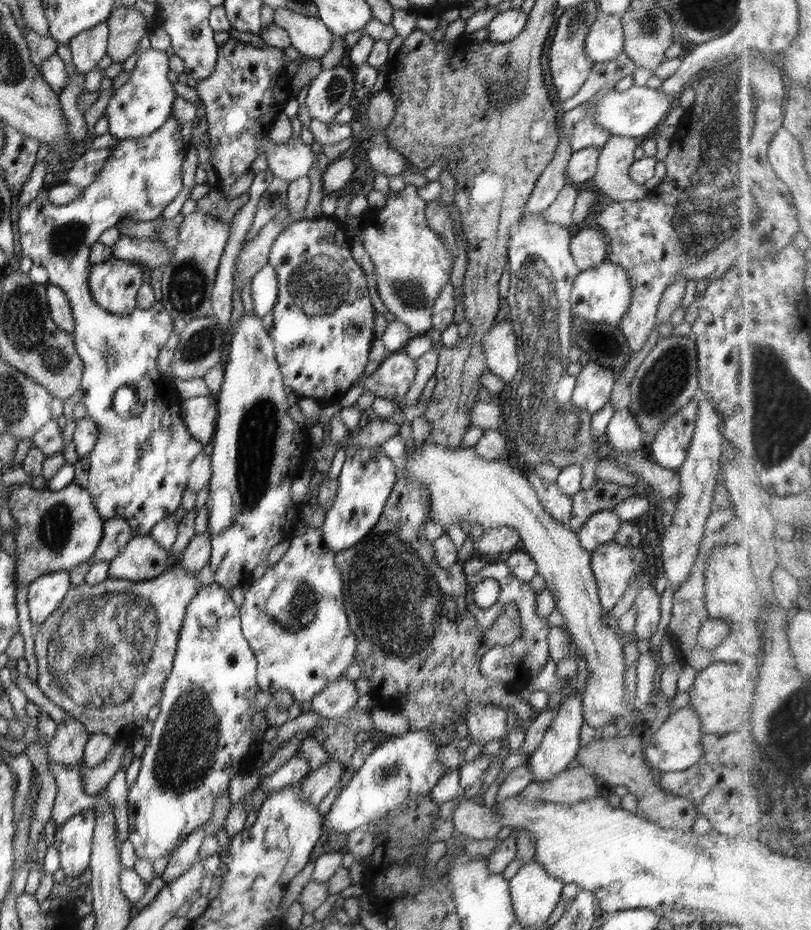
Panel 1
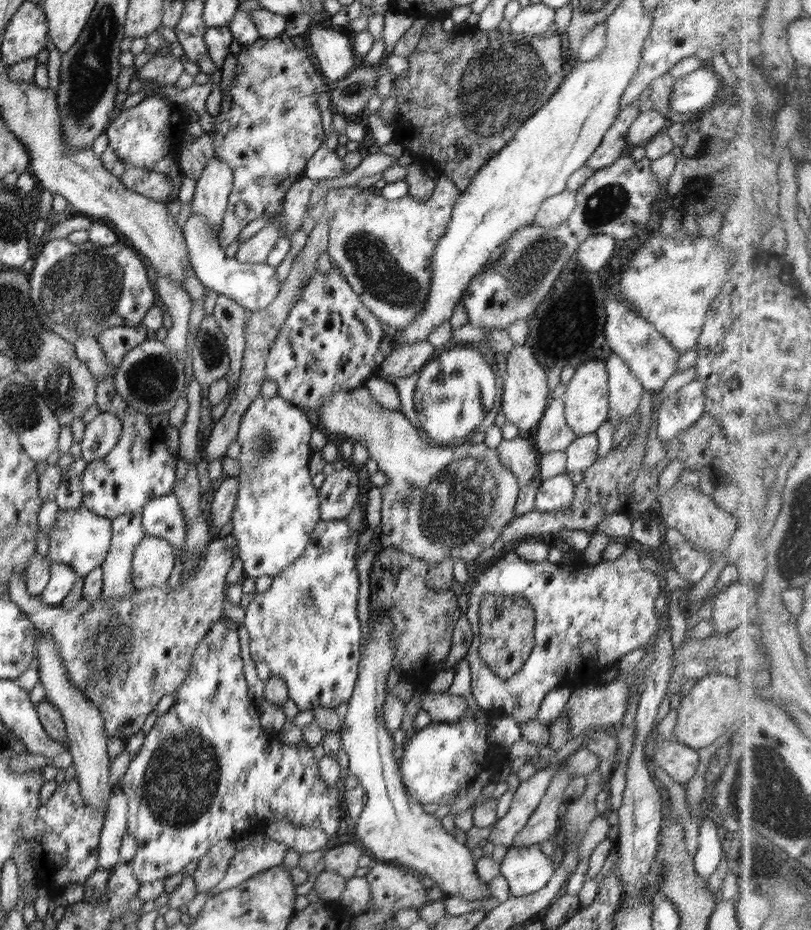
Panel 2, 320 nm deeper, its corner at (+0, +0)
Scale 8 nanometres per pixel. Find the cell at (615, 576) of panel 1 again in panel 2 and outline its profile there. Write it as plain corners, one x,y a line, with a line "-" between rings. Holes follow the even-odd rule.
627,547
623,554
614,561
602,560
596,566
581,563
576,570
572,570
559,563
554,564
548,559
544,562
528,562
516,551
510,551
501,555
500,560
494,566
485,567
484,572
478,578
472,579
467,586
469,602
466,616
472,630
473,640
465,659
471,672
471,696
474,697
478,709
485,712
490,709
500,710
500,714
514,719
518,727
521,727
526,721
536,717
541,702
553,688
564,685
574,691
583,685
597,684
600,673
614,666
620,657
638,648
648,649
658,637
658,631
663,627
664,621
667,621
667,617
660,612
656,614
655,600
662,594
660,578
656,572
644,570
643,564
640,563
640,555
646,555
646,552
-
486,595
524,598
530,603
536,615
534,649
522,668
508,679
502,679
491,672
488,665
485,665
479,657
478,609

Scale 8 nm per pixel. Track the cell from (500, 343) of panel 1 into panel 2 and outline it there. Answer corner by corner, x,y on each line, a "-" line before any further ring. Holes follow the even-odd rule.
516,345
507,353
507,375
502,384
501,412
507,418
507,424
515,426
522,432
532,431
537,433
541,430
545,410
549,405
552,392
548,389
546,370
536,362
532,350
528,345

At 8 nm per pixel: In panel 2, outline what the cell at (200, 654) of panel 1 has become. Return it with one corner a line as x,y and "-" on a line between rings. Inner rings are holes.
224,617
220,621
214,622
210,631
202,637
202,643
192,655
192,661
187,672
184,682
176,690
176,701
174,705
162,716
158,717
155,725
145,736
140,751
133,757
128,770
121,778
121,791
127,796
128,809
128,830
127,832
137,840
138,847
134,858
129,862
134,876
141,884
164,881
173,874
183,873
184,867
190,864
192,860
202,859
206,852
219,840
235,840
246,833
257,833
263,831
269,825
272,819
287,818
294,826
322,828
324,834
330,837
338,832
340,826
341,814
344,805
340,802
340,792
333,785
326,784
322,781
318,770
318,759
314,757
312,747
306,742
299,745
284,745
278,742
278,737
274,734
268,734
266,729
260,727
260,713
258,713
257,704
248,695
248,685
242,671
241,645
239,642
239,629
236,623

